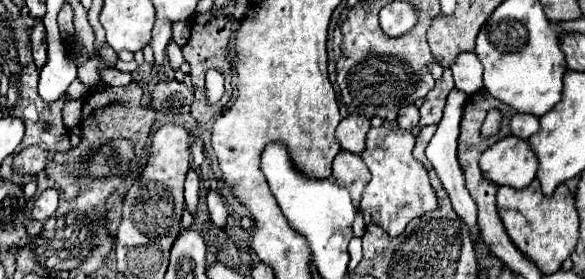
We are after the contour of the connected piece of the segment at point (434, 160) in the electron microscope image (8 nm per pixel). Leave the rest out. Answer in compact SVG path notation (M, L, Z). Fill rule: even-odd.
M453 89L447 97L447 105L445 105L445 111L443 111L443 119L437 127L437 133L435 137L431 139L429 147L427 147L427 159L431 161L433 169L437 171L449 199L451 199L451 205L455 209L455 213L463 219L463 223L467 223L469 231L471 231L471 241L475 243L477 241L477 207L475 207L475 201L471 199L471 195L467 193L467 187L465 187L465 179L463 179L463 171L459 167L459 161L457 161L457 137L459 137L459 123L461 123L461 115L463 115L463 107L465 107L465 101L467 101L467 95L463 91L457 91Z

